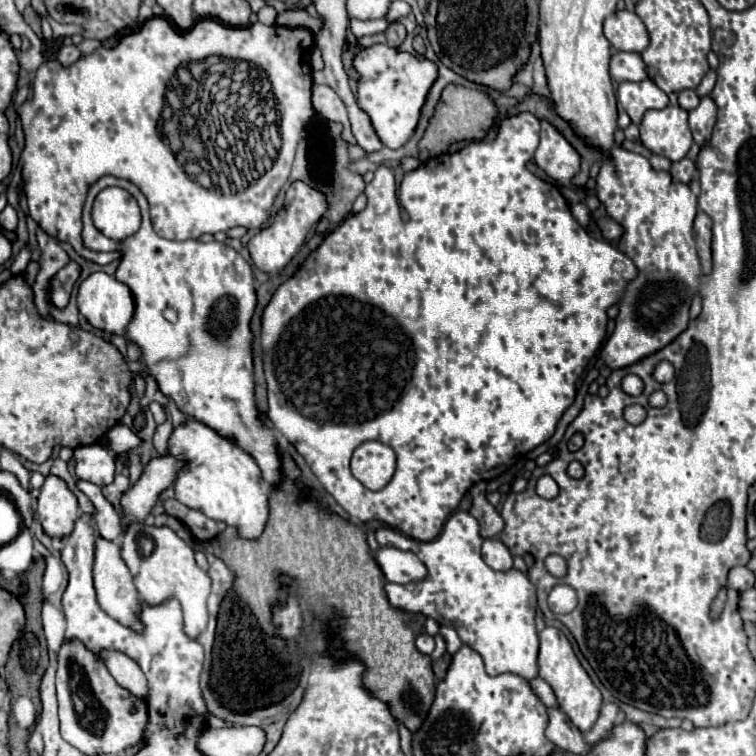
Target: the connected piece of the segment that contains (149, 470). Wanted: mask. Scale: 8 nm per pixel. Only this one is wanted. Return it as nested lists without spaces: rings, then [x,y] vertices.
[[[163,455],[159,459],[149,461],[139,481],[131,485],[121,499],[121,505],[127,515],[125,523],[145,521],[149,517],[149,511],[155,505],[159,493],[175,481],[179,467],[181,463],[175,461],[171,455]]]

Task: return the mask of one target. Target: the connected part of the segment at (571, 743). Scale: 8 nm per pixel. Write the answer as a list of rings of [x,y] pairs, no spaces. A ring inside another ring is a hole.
[[[549,709],[549,727],[545,735],[549,741],[565,749],[567,753],[585,755],[585,751],[589,751],[589,743],[585,743],[583,733],[577,731],[577,727],[569,723],[569,717],[559,709]]]

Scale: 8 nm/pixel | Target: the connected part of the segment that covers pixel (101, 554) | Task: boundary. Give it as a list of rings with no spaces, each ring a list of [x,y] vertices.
[[[97,535],[97,551],[95,551],[95,569],[93,569],[93,579],[95,579],[95,591],[97,591],[97,601],[101,605],[101,609],[111,615],[113,619],[117,619],[119,623],[139,631],[141,623],[137,619],[137,613],[141,609],[141,601],[139,601],[139,593],[133,585],[133,577],[125,565],[125,561],[119,555],[119,545],[113,541],[103,539],[101,535]]]

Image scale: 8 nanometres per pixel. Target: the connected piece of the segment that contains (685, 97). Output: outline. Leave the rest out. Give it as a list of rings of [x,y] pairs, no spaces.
[[[685,89],[685,91],[681,91],[681,93],[679,93],[679,105],[681,105],[683,109],[687,109],[687,111],[695,109],[695,107],[699,105],[699,97],[697,97],[697,93],[695,93],[693,89]]]

